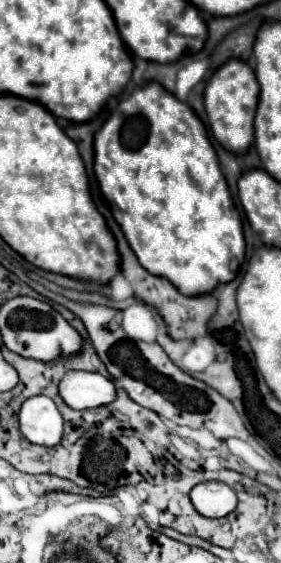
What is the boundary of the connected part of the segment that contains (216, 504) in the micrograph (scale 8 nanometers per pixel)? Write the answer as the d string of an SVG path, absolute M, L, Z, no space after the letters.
M206 481L196 485L190 491L190 499L196 511L210 519L226 517L236 509L236 503L238 503L236 493L226 483L220 483L220 481Z

